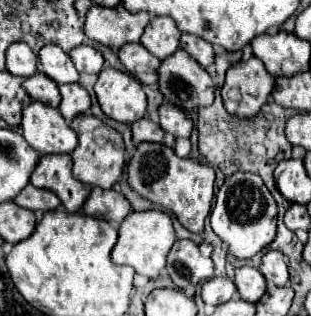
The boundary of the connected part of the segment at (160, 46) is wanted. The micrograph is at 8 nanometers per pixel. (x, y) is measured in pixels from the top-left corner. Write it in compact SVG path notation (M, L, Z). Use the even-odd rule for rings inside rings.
M154 17L140 43L158 59L166 59L180 47L180 31L176 29L172 17Z

